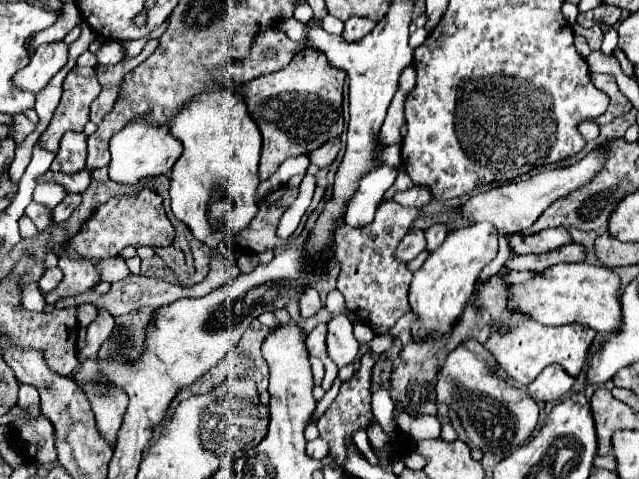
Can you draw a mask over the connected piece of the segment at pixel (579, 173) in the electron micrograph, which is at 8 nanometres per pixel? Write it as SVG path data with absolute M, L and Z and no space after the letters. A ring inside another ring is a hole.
M603 148L589 152L581 162L577 162L575 166L569 168L555 168L555 170L545 170L541 174L531 176L525 182L515 182L515 184L501 184L495 186L487 192L479 192L475 196L471 196L463 206L461 206L461 214L471 222L491 222L497 230L499 236L503 234L513 234L513 232L521 232L527 230L535 224L535 220L543 214L545 208L549 208L549 204L553 204L557 198L563 198L567 194L571 194L575 188L587 184L587 180L591 180L591 176L603 166Z

